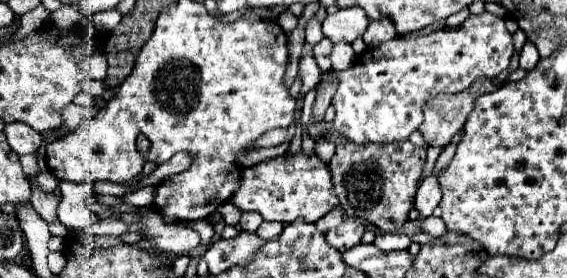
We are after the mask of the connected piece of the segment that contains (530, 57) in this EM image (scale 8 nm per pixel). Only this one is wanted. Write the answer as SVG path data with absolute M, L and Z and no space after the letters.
M526 42L522 52L520 52L520 68L522 70L532 70L538 64L538 60L540 60L540 56L538 56L536 46L532 46L532 42Z

